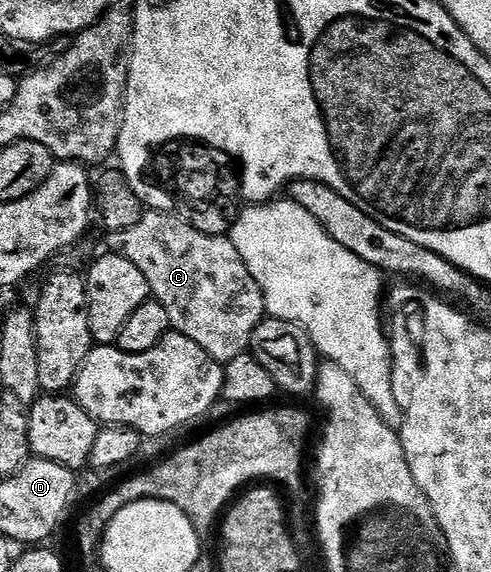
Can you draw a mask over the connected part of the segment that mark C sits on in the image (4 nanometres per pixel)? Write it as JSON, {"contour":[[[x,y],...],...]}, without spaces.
{"contour":[[[142,211],[139,222],[135,222],[135,226],[131,226],[122,232],[112,233],[108,237],[108,247],[112,251],[121,253],[123,258],[127,258],[127,262],[132,262],[143,273],[143,278],[147,278],[147,286],[149,287],[152,299],[157,300],[159,306],[163,306],[163,310],[167,310],[167,318],[169,319],[169,326],[172,331],[191,338],[191,342],[203,346],[203,350],[207,350],[207,354],[211,354],[211,358],[215,358],[223,366],[227,365],[231,362],[231,358],[239,358],[248,353],[251,334],[255,334],[255,326],[259,326],[259,322],[266,319],[267,313],[265,311],[265,295],[263,294],[263,290],[259,286],[259,282],[255,282],[255,278],[251,278],[251,270],[247,270],[247,262],[243,262],[243,258],[239,258],[239,250],[234,246],[232,239],[228,235],[212,236],[211,234],[203,234],[203,230],[195,230],[195,226],[191,226],[189,221],[180,215],[174,214],[172,216],[171,213],[165,211]]]}

